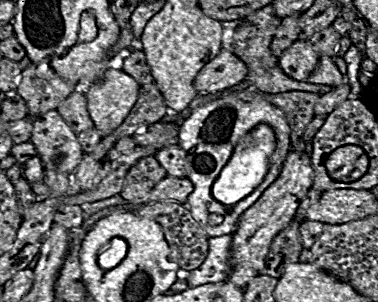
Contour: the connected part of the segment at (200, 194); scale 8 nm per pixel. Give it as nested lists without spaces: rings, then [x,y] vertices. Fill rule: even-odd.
[[[221,92],[221,95],[211,103],[195,109],[179,127],[178,145],[186,153],[186,177],[193,184],[193,191],[184,205],[209,238],[234,233],[240,216],[259,199],[265,189],[279,176],[287,154],[291,150],[289,125],[284,113],[279,108],[269,103],[264,97],[256,97],[254,100],[246,102],[235,95],[225,95],[225,93]],[[260,123],[268,124],[276,137],[276,148],[270,157],[268,171],[262,182],[249,195],[232,206],[225,206],[213,199],[212,185],[228,162],[238,141]],[[209,213],[222,215],[223,222],[215,226],[210,225],[208,222]]]

